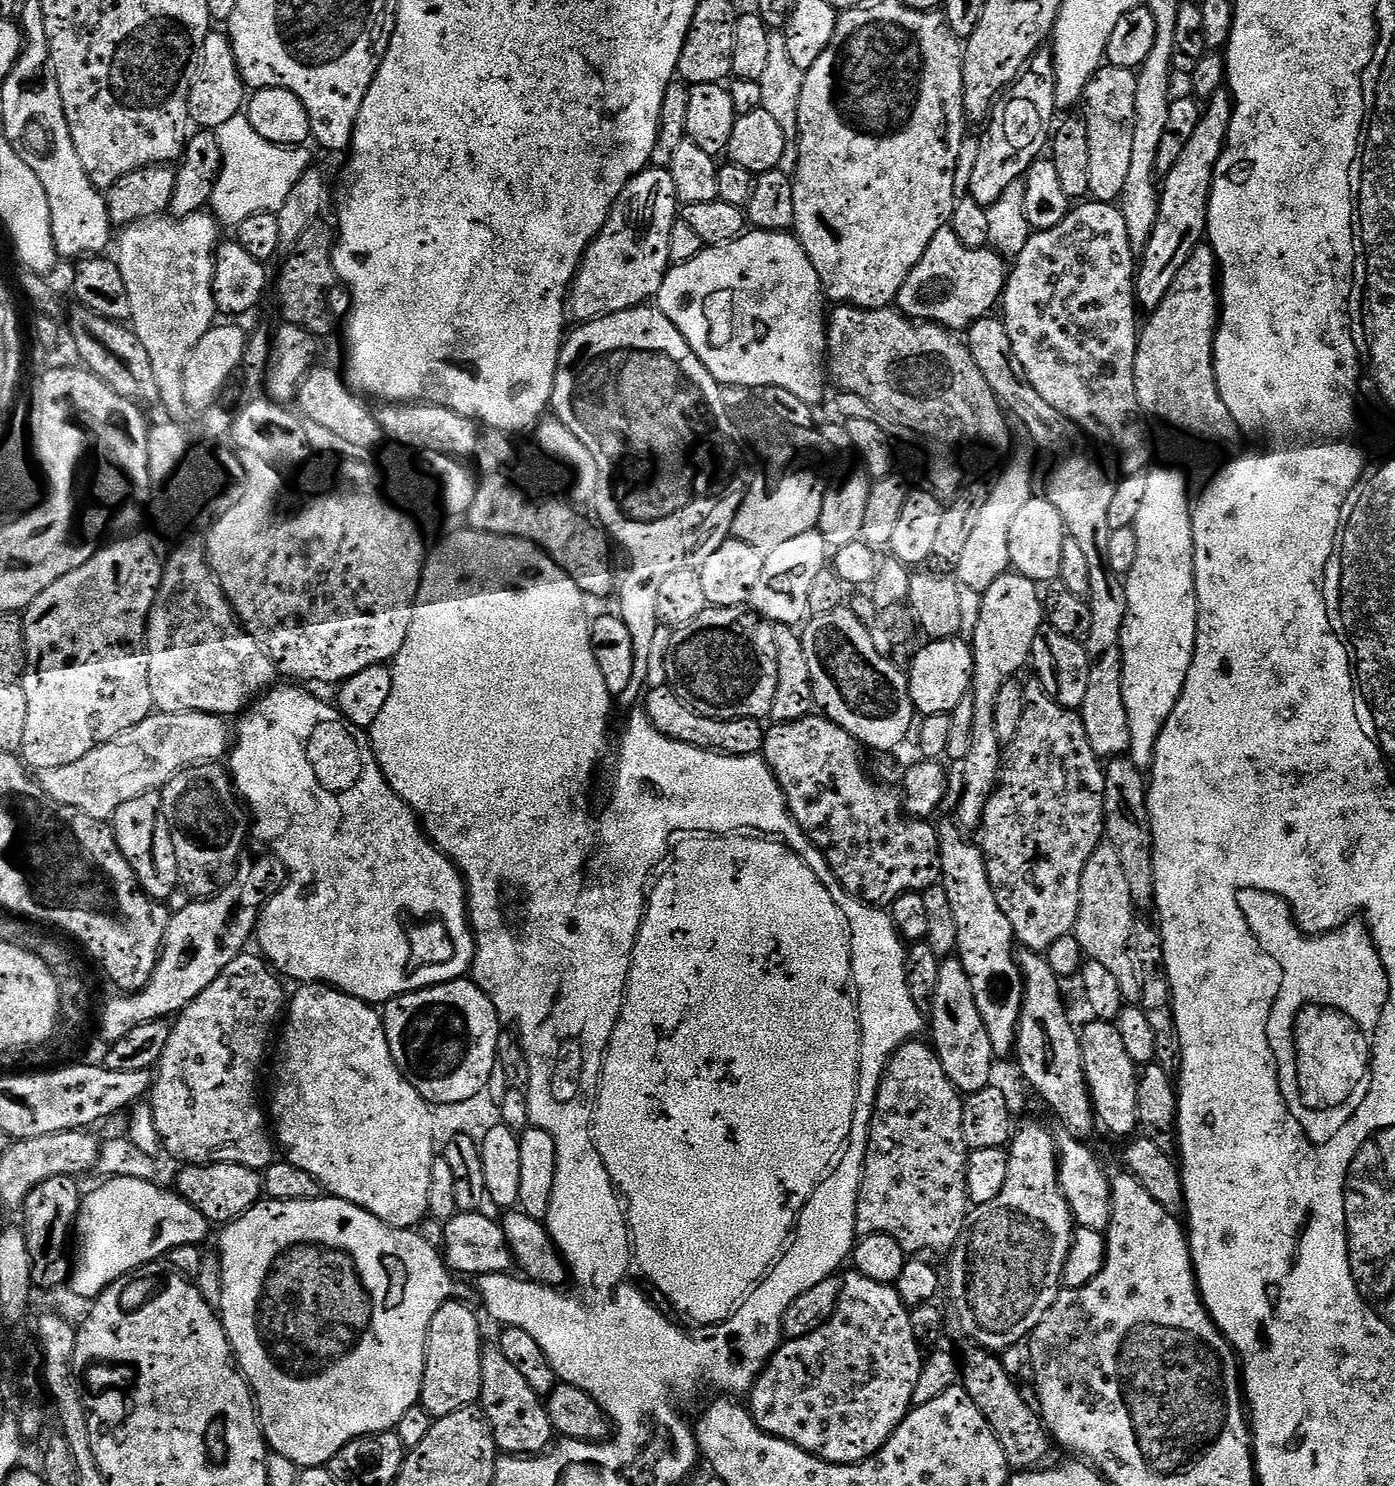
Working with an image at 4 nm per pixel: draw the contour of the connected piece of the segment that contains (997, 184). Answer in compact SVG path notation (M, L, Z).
M1041 50L1028 61L1028 67L1012 87L992 105L986 121L984 136L979 137L980 153L974 162L974 174L970 174L968 195L983 208L998 202L1015 180L1028 174L1028 168L1045 155L1054 132L1052 115L1057 115L1056 106L1056 62L1053 53Z

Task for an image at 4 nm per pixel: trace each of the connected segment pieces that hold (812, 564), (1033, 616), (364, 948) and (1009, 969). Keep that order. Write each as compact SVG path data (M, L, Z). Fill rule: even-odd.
M819 530L802 533L769 551L764 560L762 576L751 592L749 603L752 610L778 626L803 623L809 615L813 584L818 575L827 569L829 562L830 545Z
M1009 570L1003 576L1000 576L990 587L982 592L983 602L981 604L980 617L970 635L970 645L973 654L973 678L971 698L974 702L974 730L973 746L970 748L970 754L962 762L964 768L964 797L960 800L959 823L964 826L968 824L979 825L981 823L984 807L991 799L993 792L998 787L1000 773L1002 771L1002 745L998 738L998 730L994 726L994 710L998 706L998 693L1002 691L1002 686L1007 680L1013 679L1032 658L1032 647L1034 638L1045 627L1046 612L1044 616L1044 604L1040 601L1040 592L1037 581L1026 578Z
M300 686L280 687L265 691L262 699L247 709L243 717L245 720L240 724L240 736L238 732L230 748L232 781L235 782L236 791L240 793L254 821L255 839L257 836L262 843L269 844L272 847L269 849L279 856L280 861L288 868L288 883L260 913L260 922L254 933L255 943L260 943L259 951L264 959L281 977L289 976L290 979L300 980L296 982L304 984L327 984L373 1006L383 1006L406 992L417 992L423 988L432 988L436 984L467 977L472 961L476 959L476 938L466 919L466 885L460 869L448 855L436 847L424 831L415 810L388 785L388 779L384 777L380 763L376 761L369 733L351 724L340 713L335 703L327 704L326 701L303 692L300 689L303 687ZM400 904L408 904L408 908L416 908L416 912L440 912L440 916L448 920L448 928L452 928L452 936L456 936L456 960L452 960L448 968L432 968L432 972L420 972L416 980L404 980L404 976L400 976L400 924L396 924L396 912L400 912Z
M959 823L939 825L938 831L940 834L940 875L957 927L955 955L962 962L970 978L970 986L974 990L974 1002L978 1002L978 1014L982 1014L986 1034L990 1034L993 1057L1000 1058L1000 1056L1008 1055L1011 1057L1016 1051L1016 1035L1019 1030L1025 992L1024 974L1021 972L1017 953L1012 953L1012 944L1014 948L1012 927L1006 914L1002 914L1002 906L998 906L998 898L994 898L994 890L990 886L988 877L988 867L984 861L983 847L977 841L975 844L974 841L967 840L964 837L965 829Z

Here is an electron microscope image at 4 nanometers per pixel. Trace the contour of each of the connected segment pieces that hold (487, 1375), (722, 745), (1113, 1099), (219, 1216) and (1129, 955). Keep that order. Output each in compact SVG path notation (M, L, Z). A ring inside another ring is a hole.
M499 1346L485 1347L482 1386L484 1389L480 1391L480 1400L496 1436L497 1449L534 1457L543 1453L548 1443L553 1443L554 1433L547 1407L532 1389L530 1382L526 1382L526 1378L522 1378L522 1374L518 1374L515 1366L507 1360L506 1354L502 1354Z
M670 686L653 687L647 693L642 708L650 723L662 735L695 748L707 748L709 752L723 752L725 756L754 756L763 753L765 725L754 718L719 720L698 714ZM645 708L645 709L644 709Z
M1092 1020L1081 1031L1081 1044L1085 1074L1087 1076L1090 1094L1097 1119L1102 1126L1106 1126L1118 1136L1131 1137L1139 1127L1137 1114L1139 1080L1138 1066L1130 1058L1123 1043L1122 1034L1113 1021ZM1132 1133L1132 1134L1131 1134Z
M194 1164L181 1167L180 1177L174 1184L175 1191L180 1193L181 1198L192 1204L193 1213L205 1216L208 1220L213 1220L219 1226L227 1226L236 1219L237 1216L243 1216L245 1212L256 1204L261 1203L265 1195L263 1175L255 1168L238 1166L237 1164Z
M1107 842L1101 843L1100 847L1094 850L1090 862L1086 862L1086 870L1082 874L1082 898L1080 899L1080 909L1074 934L1084 950L1084 955L1088 960L1097 960L1118 978L1122 986L1122 994L1125 1001L1136 1002L1140 999L1140 974L1134 955L1134 937L1138 931L1136 924L1138 909L1132 902L1132 891L1130 882L1126 882L1126 869L1122 866L1122 858L1118 856L1118 850L1114 845Z

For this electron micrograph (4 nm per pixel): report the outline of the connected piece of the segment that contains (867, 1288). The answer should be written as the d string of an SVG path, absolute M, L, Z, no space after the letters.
M855 1270L849 1271L849 1273L848 1277L843 1277L840 1285L840 1301L836 1303L836 1309L832 1317L818 1330L814 1330L802 1338L797 1340L785 1339L780 1347L776 1349L771 1360L764 1365L764 1371L761 1372L750 1393L752 1418L763 1432L788 1440L794 1446L798 1446L812 1456L831 1464L862 1464L865 1460L872 1459L876 1453L886 1446L886 1442L892 1437L894 1430L898 1430L900 1423L908 1417L908 1413L914 1407L912 1403L914 1386L918 1386L918 1374L922 1374L922 1366L924 1365L922 1347L915 1340L913 1327L911 1326L910 1308L899 1297L896 1287L891 1284L874 1282L874 1278L866 1278L862 1273Z

